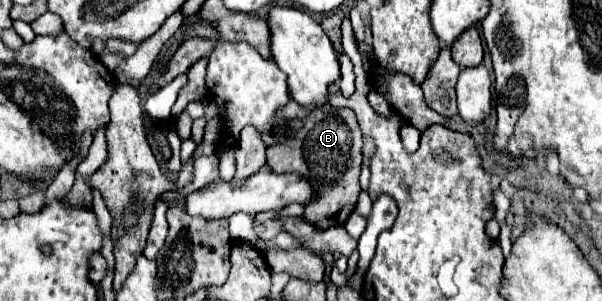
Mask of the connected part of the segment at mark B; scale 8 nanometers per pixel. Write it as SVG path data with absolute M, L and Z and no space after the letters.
M322 107L310 111L304 119L304 129L298 139L288 139L286 143L268 147L268 165L274 173L302 173L310 185L316 189L318 197L306 207L306 221L318 229L344 225L348 215L354 211L360 193L360 167L362 167L362 133L354 111Z

